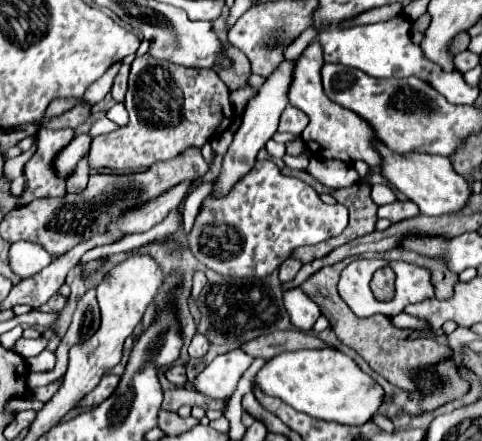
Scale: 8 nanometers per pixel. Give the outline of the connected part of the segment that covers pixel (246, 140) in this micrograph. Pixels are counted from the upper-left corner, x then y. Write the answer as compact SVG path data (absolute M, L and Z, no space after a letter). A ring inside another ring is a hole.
M294 60L280 62L280 66L272 72L272 76L268 76L268 80L256 92L256 96L252 96L250 102L246 104L244 114L242 114L242 124L240 124L238 132L234 134L234 140L224 156L224 166L218 176L216 186L214 186L214 194L226 194L232 188L232 184L236 184L236 180L240 180L244 174L250 172L252 164L256 162L258 150L272 138L272 134L278 128L278 120L280 120L282 110L290 104L288 102L288 88L292 84L292 74L294 74Z

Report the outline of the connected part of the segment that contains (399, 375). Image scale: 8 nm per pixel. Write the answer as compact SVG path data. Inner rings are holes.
M342 260L334 266L324 266L320 272L316 272L314 276L310 276L308 280L302 282L302 290L320 306L322 314L330 320L332 330L336 332L338 340L346 346L350 346L352 350L356 350L374 372L378 372L380 376L384 376L390 384L402 388L402 390L410 390L414 392L416 382L414 382L414 374L428 370L444 360L448 360L452 356L452 350L440 342L436 342L434 338L414 338L408 340L408 334L412 334L412 330L408 328L396 328L392 324L392 320L384 314L376 314L370 318L358 318L356 314L350 312L350 308L344 304L344 300L338 296L336 290L336 282L340 272L346 268L348 260Z

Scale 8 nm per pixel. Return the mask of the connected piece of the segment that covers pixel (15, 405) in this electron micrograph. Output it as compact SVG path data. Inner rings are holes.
M16 398L16 400L10 400L6 404L6 412L22 412L22 410L28 410L28 408L34 408L34 410L40 410L42 408L42 402L36 402L36 400L26 400L26 398Z

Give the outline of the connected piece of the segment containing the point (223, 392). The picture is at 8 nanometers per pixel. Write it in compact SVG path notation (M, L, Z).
M240 350L220 354L202 372L196 374L192 386L198 394L224 402L236 390L238 380L250 368L252 362L254 358Z

